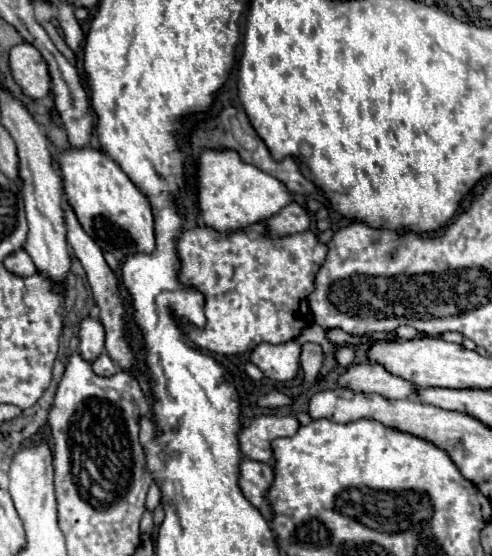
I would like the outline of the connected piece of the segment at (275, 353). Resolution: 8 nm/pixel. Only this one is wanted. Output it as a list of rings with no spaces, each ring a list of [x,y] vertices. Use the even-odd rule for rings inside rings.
[[[294,340],[284,344],[258,344],[250,352],[250,362],[270,380],[292,380],[300,366],[300,344]]]

